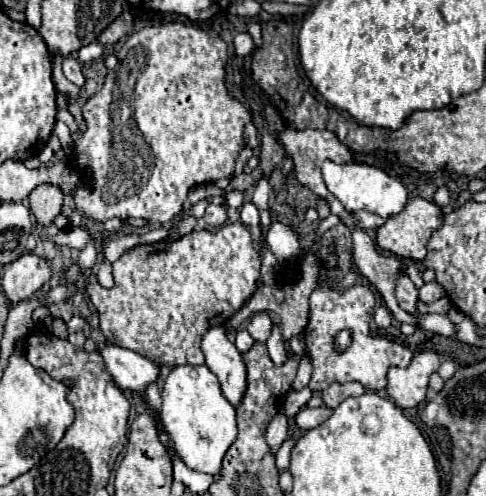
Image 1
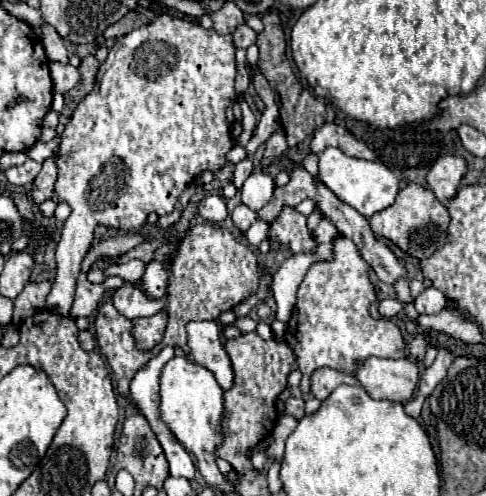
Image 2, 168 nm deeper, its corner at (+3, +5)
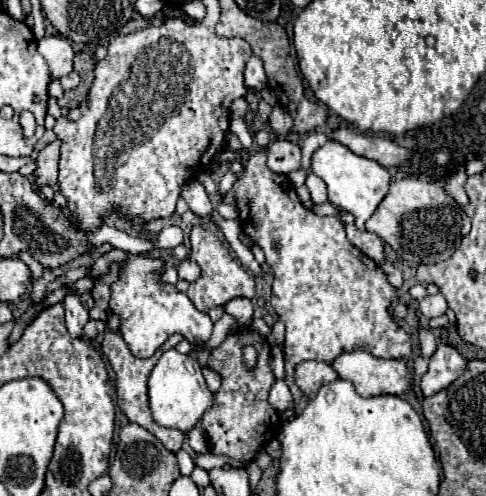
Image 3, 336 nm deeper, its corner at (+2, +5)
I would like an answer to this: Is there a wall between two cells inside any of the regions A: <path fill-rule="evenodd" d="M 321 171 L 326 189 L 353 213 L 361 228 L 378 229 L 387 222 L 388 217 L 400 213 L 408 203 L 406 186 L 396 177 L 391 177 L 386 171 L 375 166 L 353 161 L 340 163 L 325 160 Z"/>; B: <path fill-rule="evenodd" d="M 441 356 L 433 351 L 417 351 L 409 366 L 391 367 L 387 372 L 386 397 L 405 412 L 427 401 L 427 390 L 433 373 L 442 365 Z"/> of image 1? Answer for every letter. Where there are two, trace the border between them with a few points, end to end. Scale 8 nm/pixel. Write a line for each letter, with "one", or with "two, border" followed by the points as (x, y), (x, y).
A: two, border (352, 212), (362, 208), (385, 219)
B: one

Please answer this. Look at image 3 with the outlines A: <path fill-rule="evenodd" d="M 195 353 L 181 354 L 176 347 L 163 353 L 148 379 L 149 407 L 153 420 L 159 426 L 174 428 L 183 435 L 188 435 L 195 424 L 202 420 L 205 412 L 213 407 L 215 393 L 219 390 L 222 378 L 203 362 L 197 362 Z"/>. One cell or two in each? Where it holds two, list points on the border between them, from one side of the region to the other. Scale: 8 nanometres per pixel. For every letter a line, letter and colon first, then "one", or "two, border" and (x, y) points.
A: two, border (203, 363), (201, 365), (203, 379), (214, 393)

